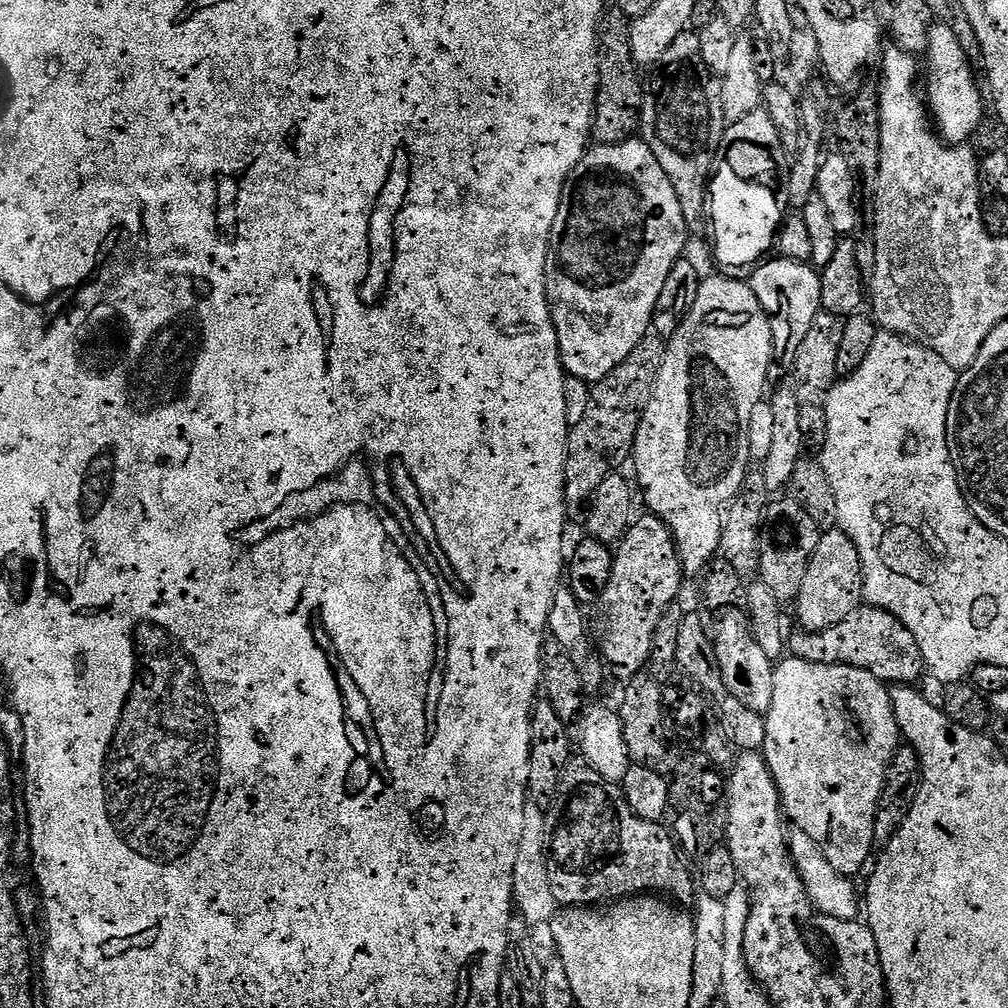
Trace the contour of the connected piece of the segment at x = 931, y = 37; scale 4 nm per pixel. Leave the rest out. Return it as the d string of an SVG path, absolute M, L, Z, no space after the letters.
M939 22L927 29L928 34L928 92L926 88L926 107L938 129L939 135L953 146L969 143L968 136L976 132L980 119L984 116L984 100L976 85L973 65L962 50L954 30Z

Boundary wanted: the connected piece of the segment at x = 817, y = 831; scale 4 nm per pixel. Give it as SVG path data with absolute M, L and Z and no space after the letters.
M787 658L775 665L774 674L774 698L770 702L770 710L766 713L766 719L762 724L762 739L764 738L764 749L762 754L768 763L768 768L772 771L772 776L776 780L776 785L780 791L780 802L786 813L787 819L796 823L795 827L801 832L810 834L814 842L826 854L826 862L838 870L838 874L849 878L856 878L856 875L864 868L864 863L868 859L871 861L874 856L874 818L876 817L876 807L882 794L882 786L886 778L888 763L894 758L897 748L901 747L902 737L900 727L896 721L896 711L892 705L893 693L888 693L889 685L884 683L874 674L868 673L861 668L855 668L849 664L811 664L805 660Z

